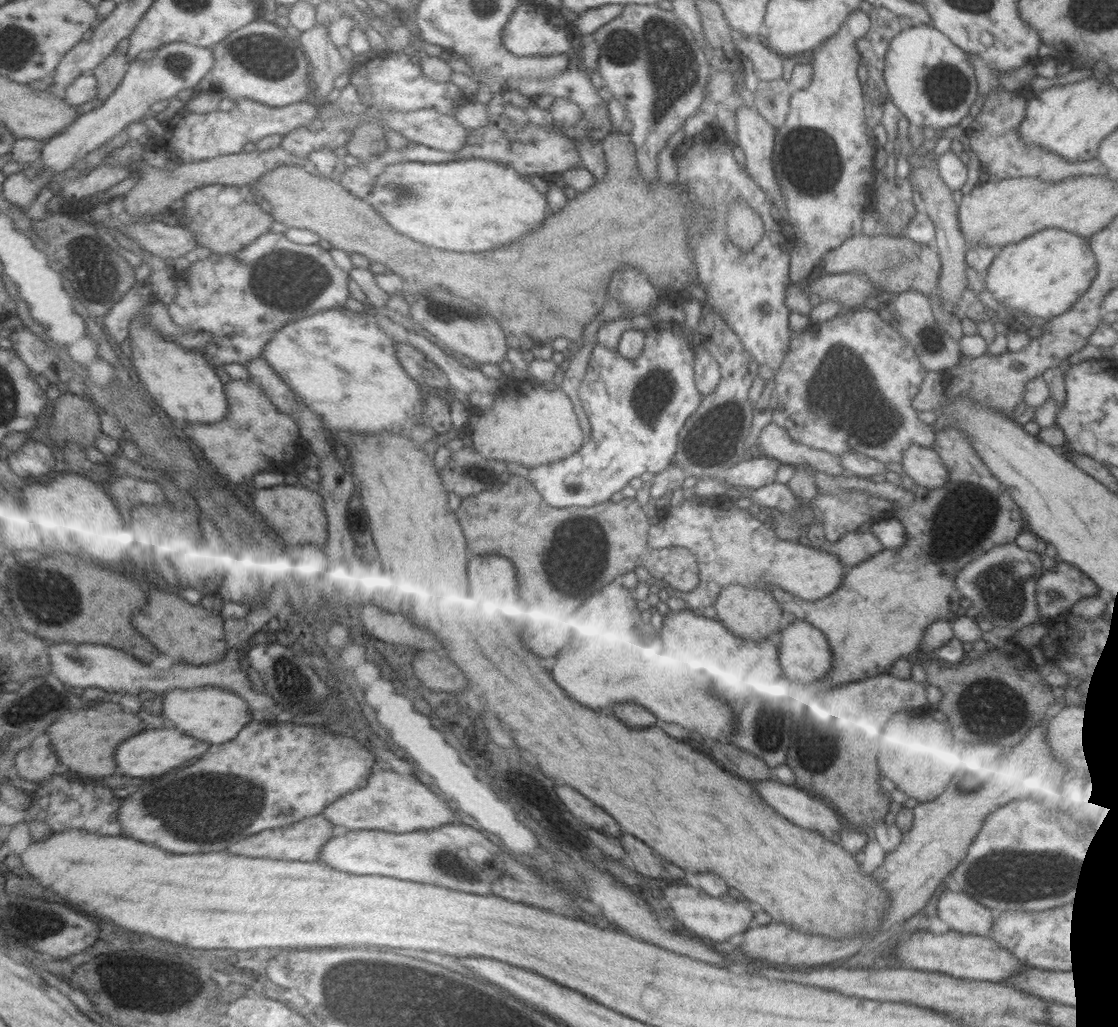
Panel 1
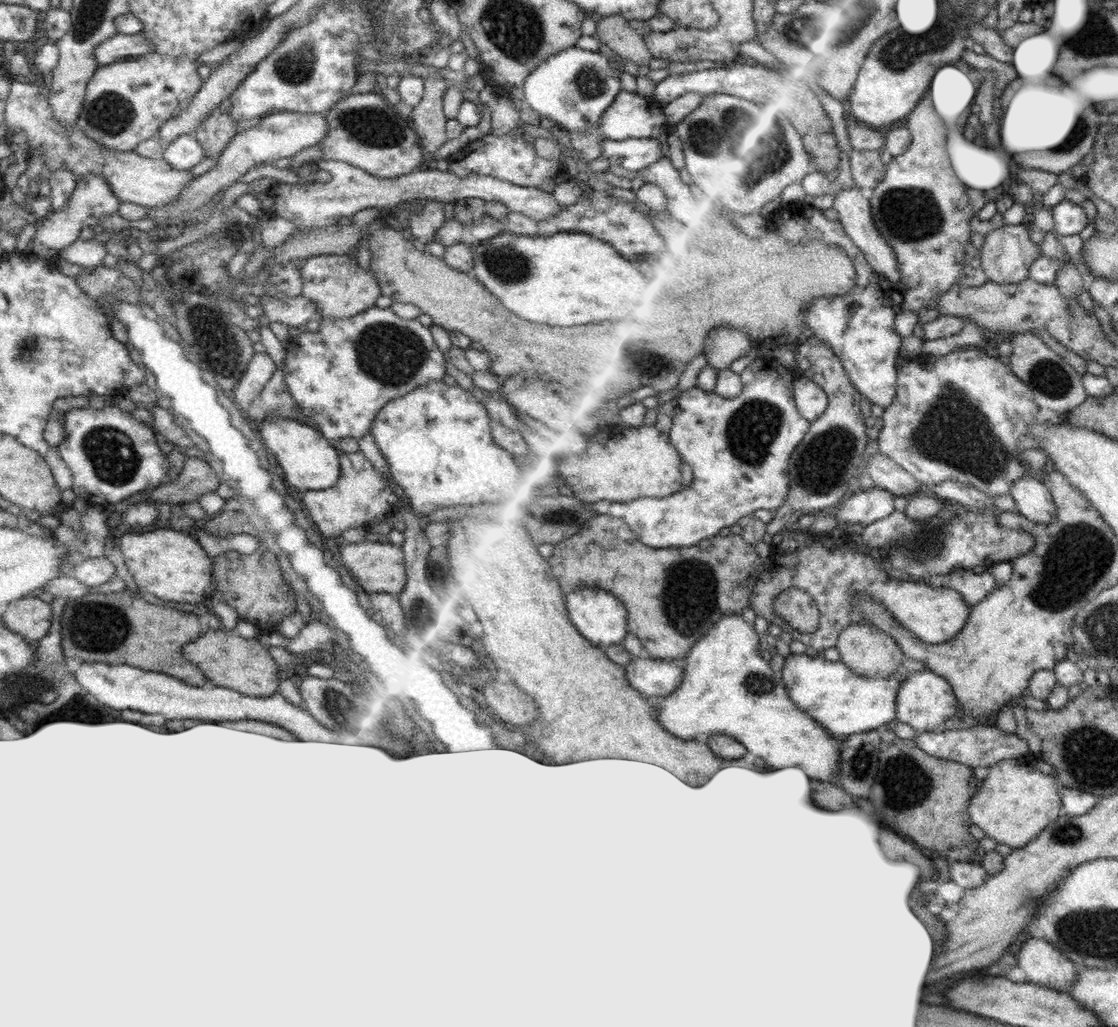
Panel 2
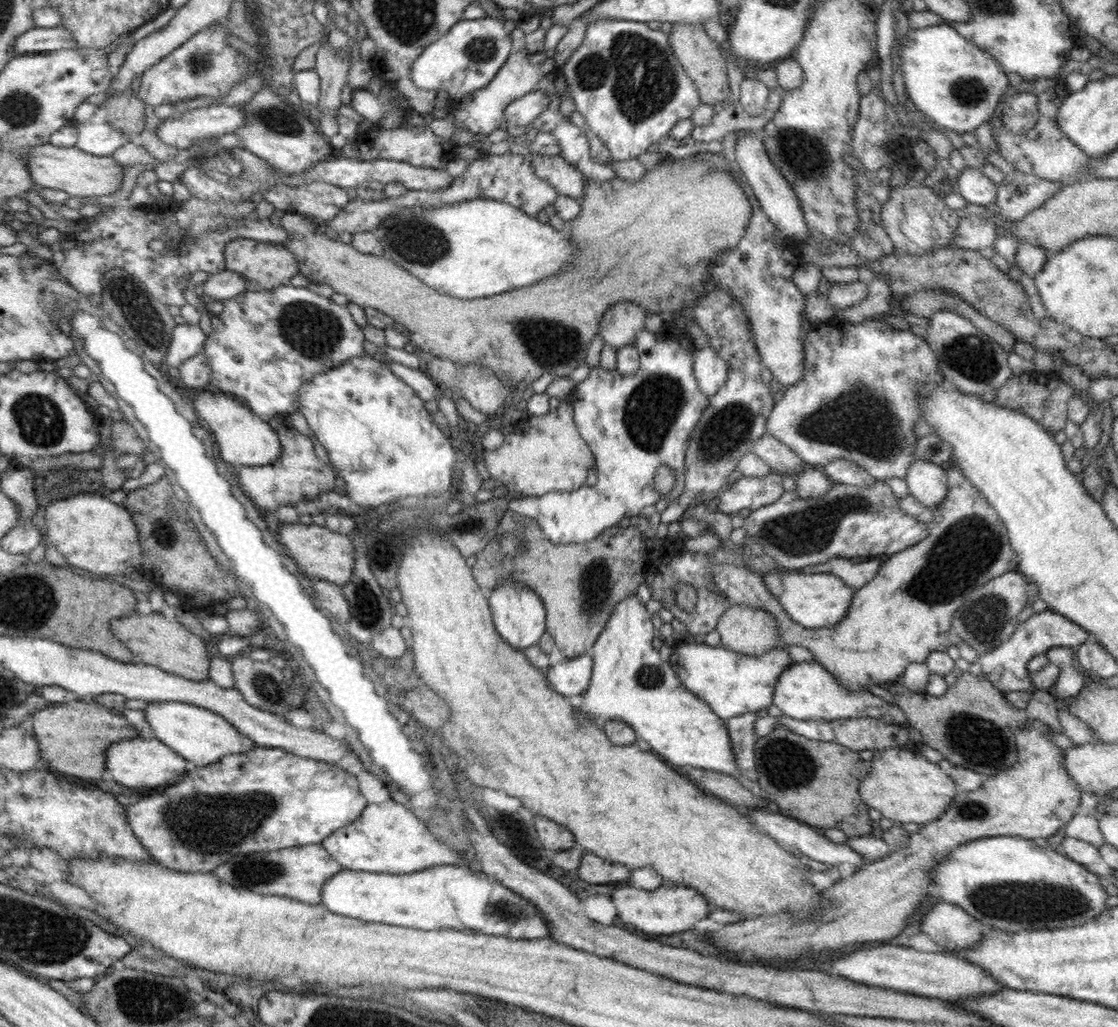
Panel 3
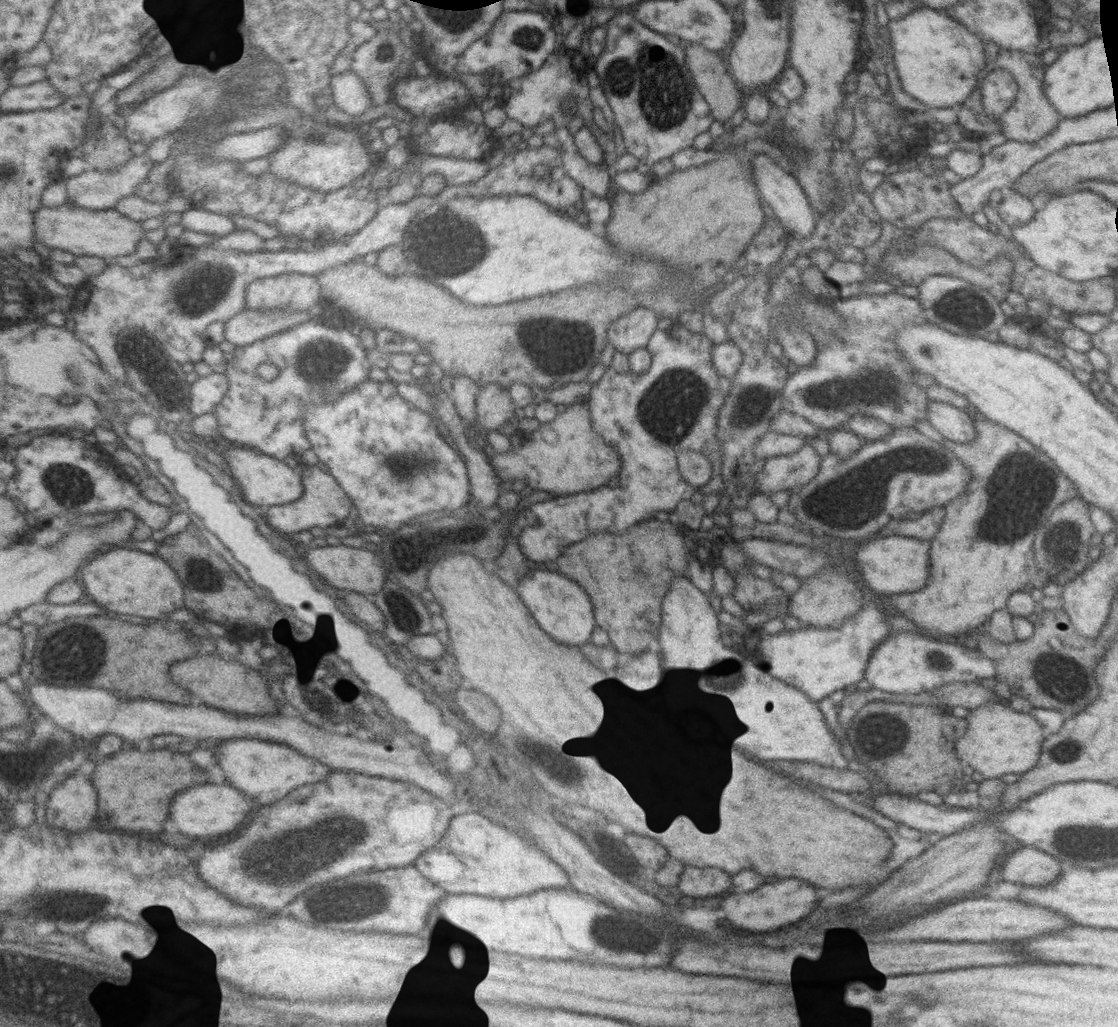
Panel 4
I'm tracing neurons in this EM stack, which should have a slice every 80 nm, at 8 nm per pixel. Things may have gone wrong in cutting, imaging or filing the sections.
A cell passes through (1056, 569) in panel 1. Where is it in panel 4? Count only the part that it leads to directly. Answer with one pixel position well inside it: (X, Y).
(1087, 601)

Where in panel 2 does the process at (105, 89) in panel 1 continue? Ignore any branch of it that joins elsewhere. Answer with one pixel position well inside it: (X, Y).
(215, 133)

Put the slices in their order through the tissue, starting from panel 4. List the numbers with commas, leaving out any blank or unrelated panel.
4, 3, 2, 1

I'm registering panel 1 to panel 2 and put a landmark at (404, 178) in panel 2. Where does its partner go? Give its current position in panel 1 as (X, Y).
(299, 108)

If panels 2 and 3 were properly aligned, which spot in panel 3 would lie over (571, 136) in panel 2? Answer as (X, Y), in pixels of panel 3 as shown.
(462, 108)

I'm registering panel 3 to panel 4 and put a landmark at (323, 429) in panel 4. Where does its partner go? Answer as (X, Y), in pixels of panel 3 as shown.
(312, 392)

